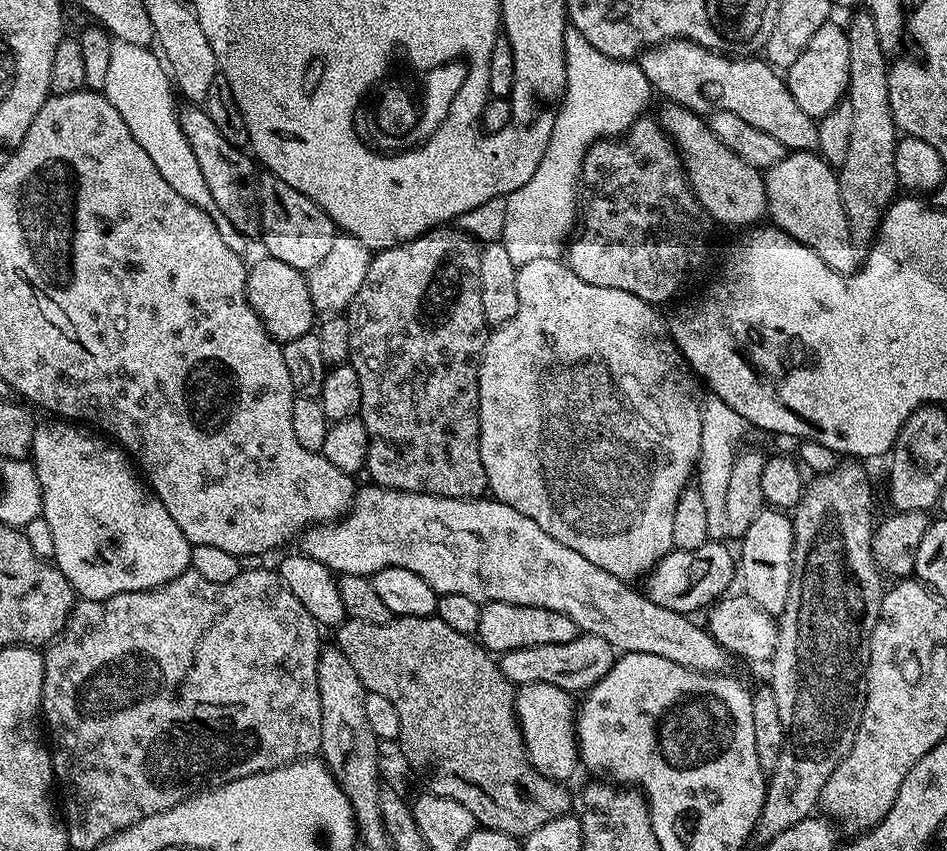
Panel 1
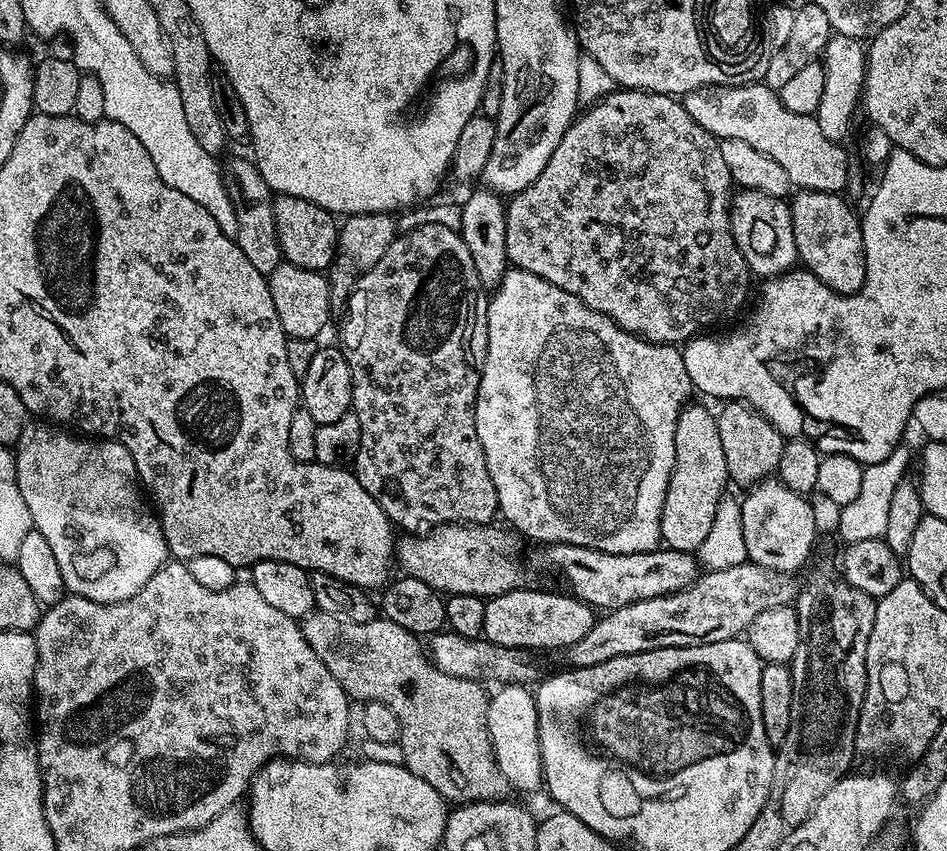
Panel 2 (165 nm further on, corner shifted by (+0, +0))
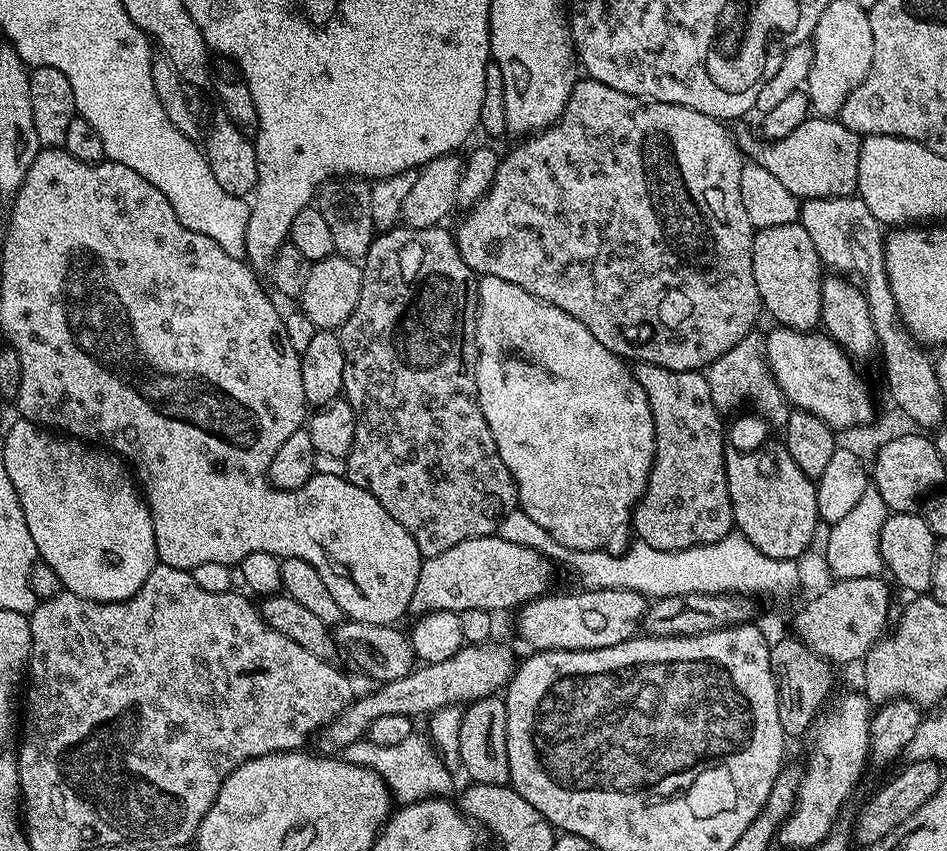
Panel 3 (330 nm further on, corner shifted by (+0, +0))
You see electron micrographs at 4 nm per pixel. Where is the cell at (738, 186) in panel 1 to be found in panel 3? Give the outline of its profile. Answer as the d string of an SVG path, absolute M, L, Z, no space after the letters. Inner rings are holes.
M801 224L759 229L752 237L752 265L763 311L769 312L777 325L810 332L820 324L822 265L810 234Z

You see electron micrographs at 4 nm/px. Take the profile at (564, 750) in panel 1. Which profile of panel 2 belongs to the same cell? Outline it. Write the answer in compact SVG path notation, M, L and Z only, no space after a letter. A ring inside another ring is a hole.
M505 684L491 693L486 714L486 726L498 762L498 770L506 778L509 789L520 792L541 791L544 771L536 729L536 698L523 684Z

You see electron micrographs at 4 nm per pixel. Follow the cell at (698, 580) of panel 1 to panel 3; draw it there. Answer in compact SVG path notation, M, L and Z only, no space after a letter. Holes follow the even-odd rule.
M499 534L470 538L442 550L442 554L427 557L418 570L418 583L414 585L414 598L410 598L408 612L413 617L427 612L446 610L486 610L493 614L507 608L519 609L530 600L536 600L549 591L552 584L553 561L543 552L522 546L518 542L506 542Z

